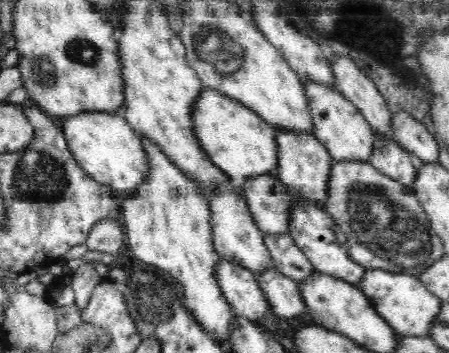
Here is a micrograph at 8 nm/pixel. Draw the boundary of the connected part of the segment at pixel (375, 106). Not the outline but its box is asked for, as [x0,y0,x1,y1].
[330,55,393,135]

